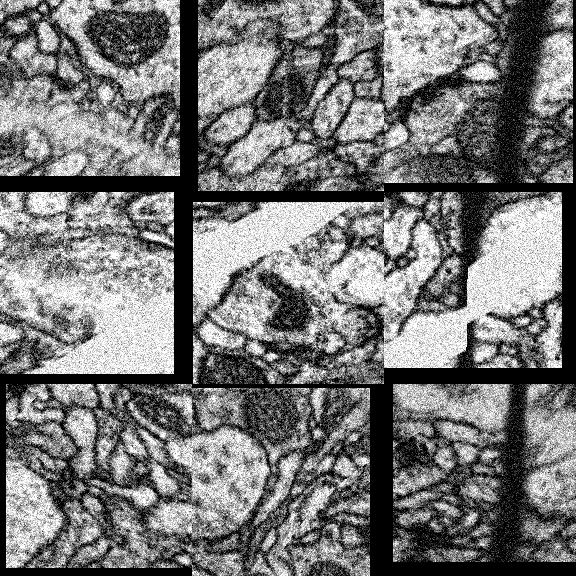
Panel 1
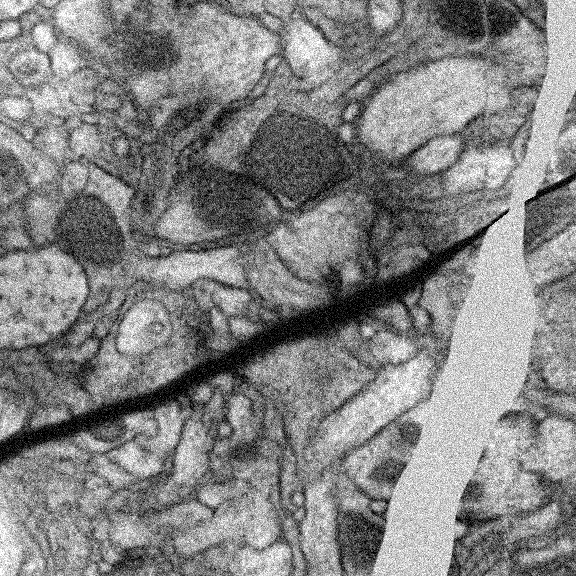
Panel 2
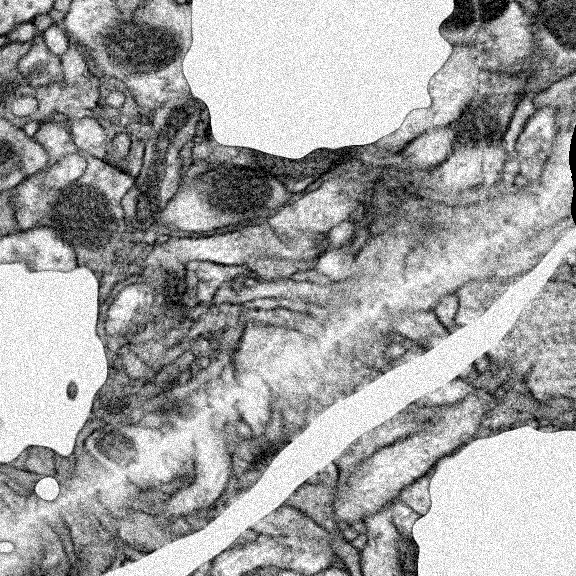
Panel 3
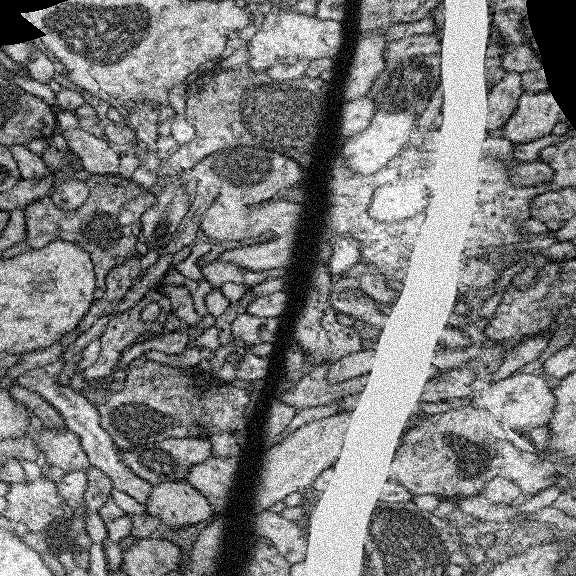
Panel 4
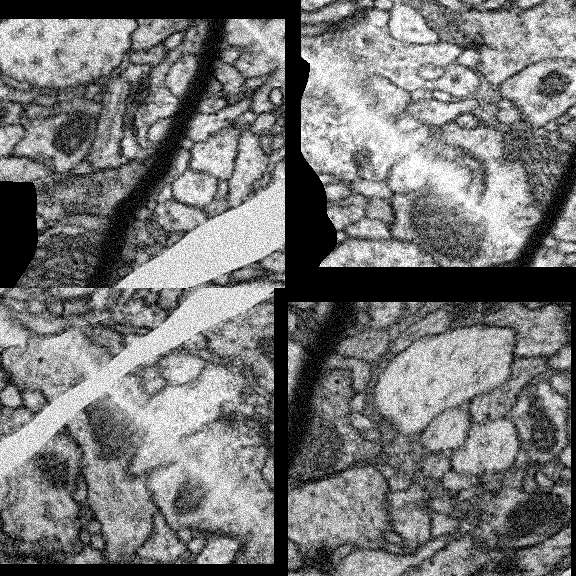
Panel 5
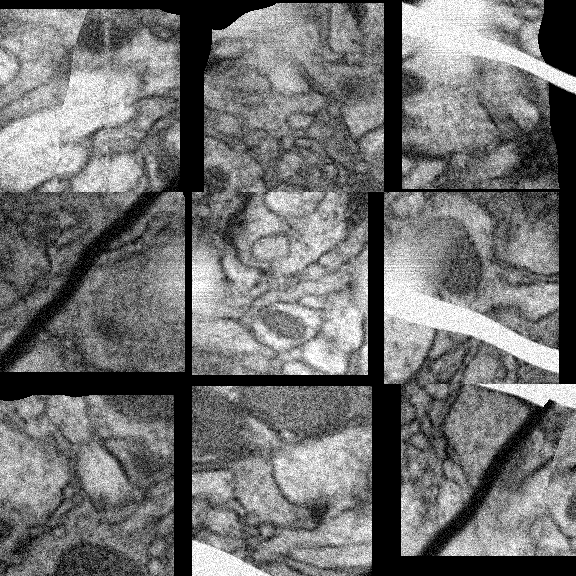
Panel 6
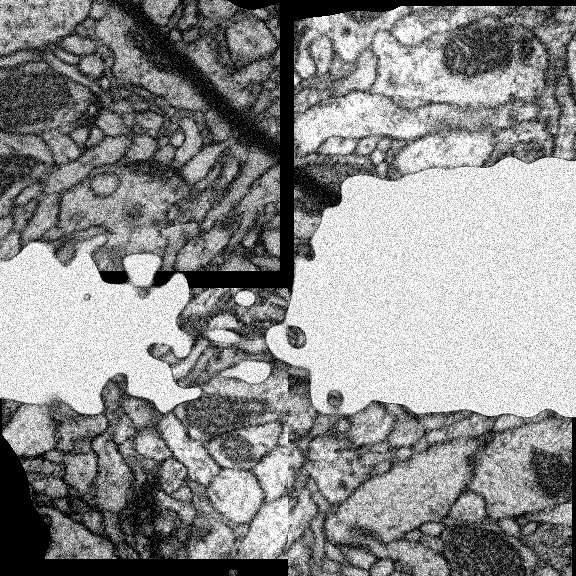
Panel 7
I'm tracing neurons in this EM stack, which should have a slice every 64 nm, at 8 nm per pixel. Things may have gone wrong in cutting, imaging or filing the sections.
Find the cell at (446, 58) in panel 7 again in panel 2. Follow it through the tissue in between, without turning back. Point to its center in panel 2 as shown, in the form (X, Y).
(465, 23)

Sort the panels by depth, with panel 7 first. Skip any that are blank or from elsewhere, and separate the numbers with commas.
7, 4, 1, 3, 2, 6, 5

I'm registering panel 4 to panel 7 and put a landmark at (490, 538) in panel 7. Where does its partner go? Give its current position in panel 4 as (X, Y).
(407, 514)

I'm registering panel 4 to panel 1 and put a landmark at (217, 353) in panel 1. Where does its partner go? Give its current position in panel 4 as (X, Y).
(382, 511)

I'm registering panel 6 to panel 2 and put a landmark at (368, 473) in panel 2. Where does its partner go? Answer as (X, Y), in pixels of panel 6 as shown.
(564, 511)

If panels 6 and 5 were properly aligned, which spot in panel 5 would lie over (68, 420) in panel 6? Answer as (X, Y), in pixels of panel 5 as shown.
(318, 308)

